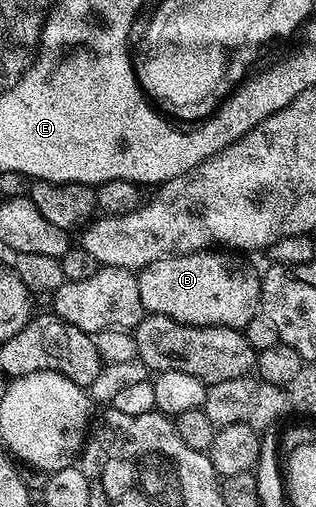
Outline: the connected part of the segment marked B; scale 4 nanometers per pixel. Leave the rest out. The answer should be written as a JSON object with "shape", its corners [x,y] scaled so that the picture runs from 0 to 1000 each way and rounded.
{"shape":[[[699,495],[598,497],[592,505],[535,505],[516,513],[481,517],[434,538],[443,564],[443,596],[465,617],[491,615],[509,623],[544,627],[573,639],[608,643],[696,643],[699,647],[775,649],[797,627],[820,621],[829,596],[829,556],[820,538],[725,513]]]}

